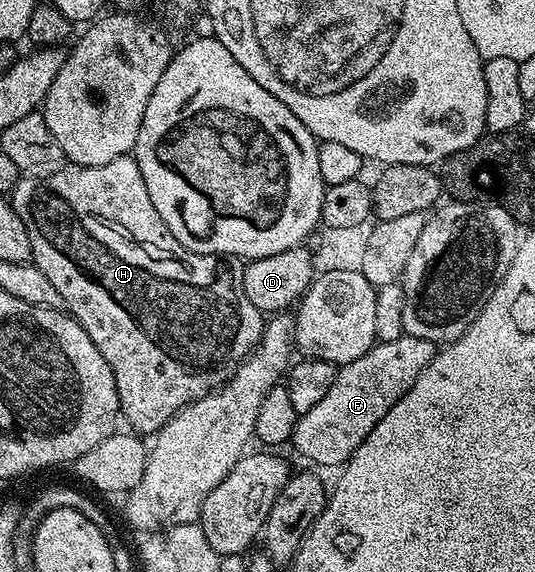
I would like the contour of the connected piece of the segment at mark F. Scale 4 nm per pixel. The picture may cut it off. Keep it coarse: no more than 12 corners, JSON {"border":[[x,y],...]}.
{"border":[[406,334],[341,366],[290,440],[346,464],[437,353]]}

